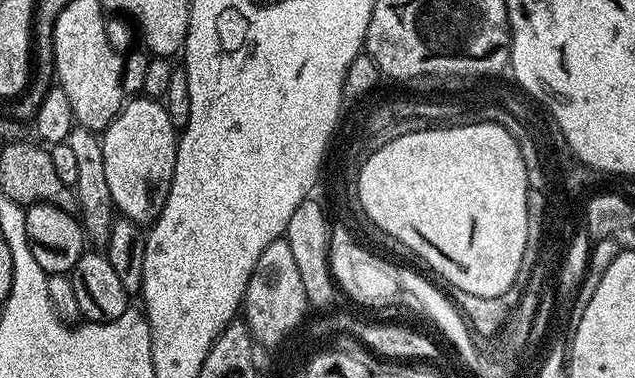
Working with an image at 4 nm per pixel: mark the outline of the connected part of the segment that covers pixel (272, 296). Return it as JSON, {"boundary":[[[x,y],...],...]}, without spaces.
{"boundary":[[[285,237],[268,244],[260,260],[256,260],[256,268],[246,285],[244,314],[245,310],[246,327],[250,329],[259,347],[278,346],[290,333],[289,338],[303,325],[308,314],[308,303],[304,296],[304,284],[300,281],[300,271],[296,269],[296,259],[292,256],[292,248],[288,248]]]}

